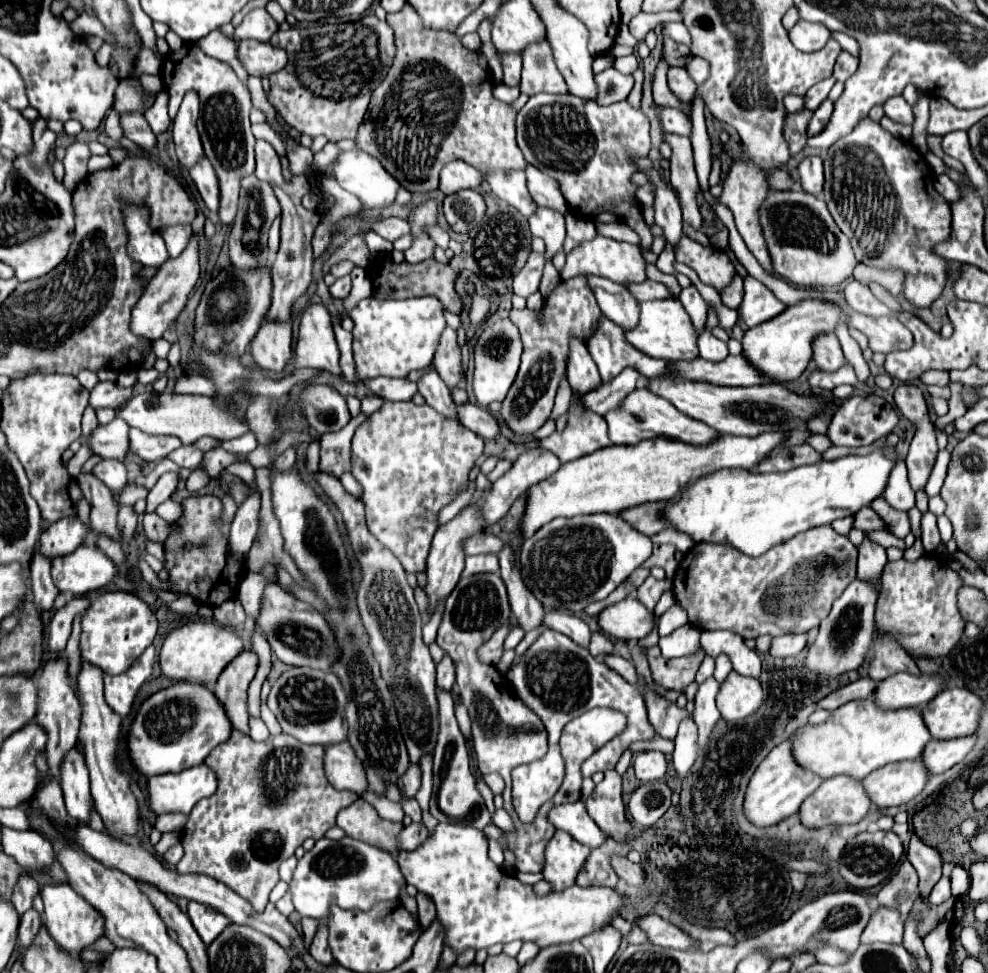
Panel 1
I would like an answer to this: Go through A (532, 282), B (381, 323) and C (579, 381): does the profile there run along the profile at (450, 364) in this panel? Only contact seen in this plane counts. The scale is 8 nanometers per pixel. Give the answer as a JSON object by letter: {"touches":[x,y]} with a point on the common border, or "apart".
{"A":"apart","B":{"touches":[438,344]},"C":"apart"}

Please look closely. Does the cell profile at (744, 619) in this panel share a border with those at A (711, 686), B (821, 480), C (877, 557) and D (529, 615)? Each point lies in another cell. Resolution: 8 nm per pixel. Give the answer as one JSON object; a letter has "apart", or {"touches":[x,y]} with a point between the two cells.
{"A":"apart","B":{"touches":[764,552]},"C":{"touches":[856,562]},"D":"apart"}

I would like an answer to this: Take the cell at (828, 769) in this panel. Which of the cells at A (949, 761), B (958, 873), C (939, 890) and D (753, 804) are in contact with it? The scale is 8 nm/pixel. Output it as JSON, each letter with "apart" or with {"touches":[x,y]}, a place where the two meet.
{"A":{"touches":[923,749]},"B":"apart","C":"apart","D":{"touches":[802,766]}}

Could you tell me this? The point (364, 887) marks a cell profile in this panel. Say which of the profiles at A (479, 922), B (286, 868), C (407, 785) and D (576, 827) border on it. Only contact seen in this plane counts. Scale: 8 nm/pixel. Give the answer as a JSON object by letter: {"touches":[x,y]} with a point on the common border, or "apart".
{"A":{"touches":[400,868]},"B":{"touches":[293,871]},"C":"apart","D":"apart"}

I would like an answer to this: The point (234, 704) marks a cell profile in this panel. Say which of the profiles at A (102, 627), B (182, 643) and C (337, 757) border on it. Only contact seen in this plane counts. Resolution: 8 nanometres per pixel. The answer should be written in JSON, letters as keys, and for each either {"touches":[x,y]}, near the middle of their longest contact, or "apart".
{"A":"apart","B":{"touches":[226,667]},"C":"apart"}

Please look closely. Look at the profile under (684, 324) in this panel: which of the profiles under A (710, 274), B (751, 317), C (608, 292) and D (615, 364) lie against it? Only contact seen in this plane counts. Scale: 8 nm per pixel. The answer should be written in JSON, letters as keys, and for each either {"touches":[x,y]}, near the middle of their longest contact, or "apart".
{"A":"apart","B":"apart","C":{"touches":[638,319]},"D":{"touches":[645,352]}}

